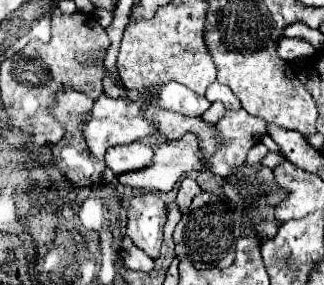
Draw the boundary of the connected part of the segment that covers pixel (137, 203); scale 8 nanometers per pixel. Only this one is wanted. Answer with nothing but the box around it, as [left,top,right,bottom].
[126,193,166,259]

